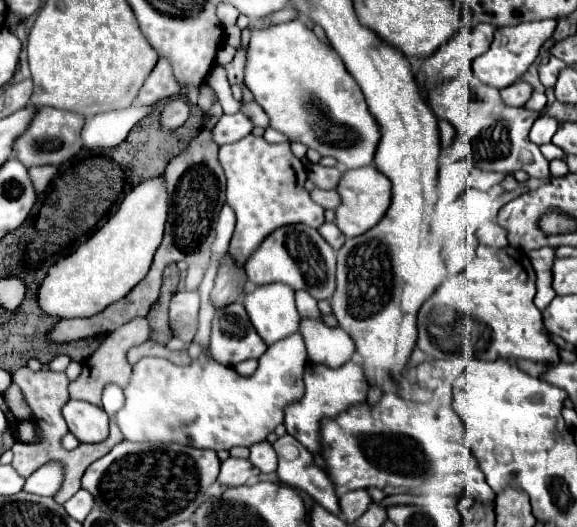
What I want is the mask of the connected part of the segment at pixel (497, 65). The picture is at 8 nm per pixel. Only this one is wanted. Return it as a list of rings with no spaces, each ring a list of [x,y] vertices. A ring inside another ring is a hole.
[[[557,20],[523,22],[523,24],[517,24],[517,26],[509,26],[509,28],[499,28],[497,38],[493,40],[493,48],[489,48],[489,52],[485,52],[485,56],[479,56],[477,62],[473,64],[475,76],[481,82],[495,86],[495,88],[511,86],[529,70],[529,66],[539,56],[539,48],[553,36],[555,28],[557,28]]]

